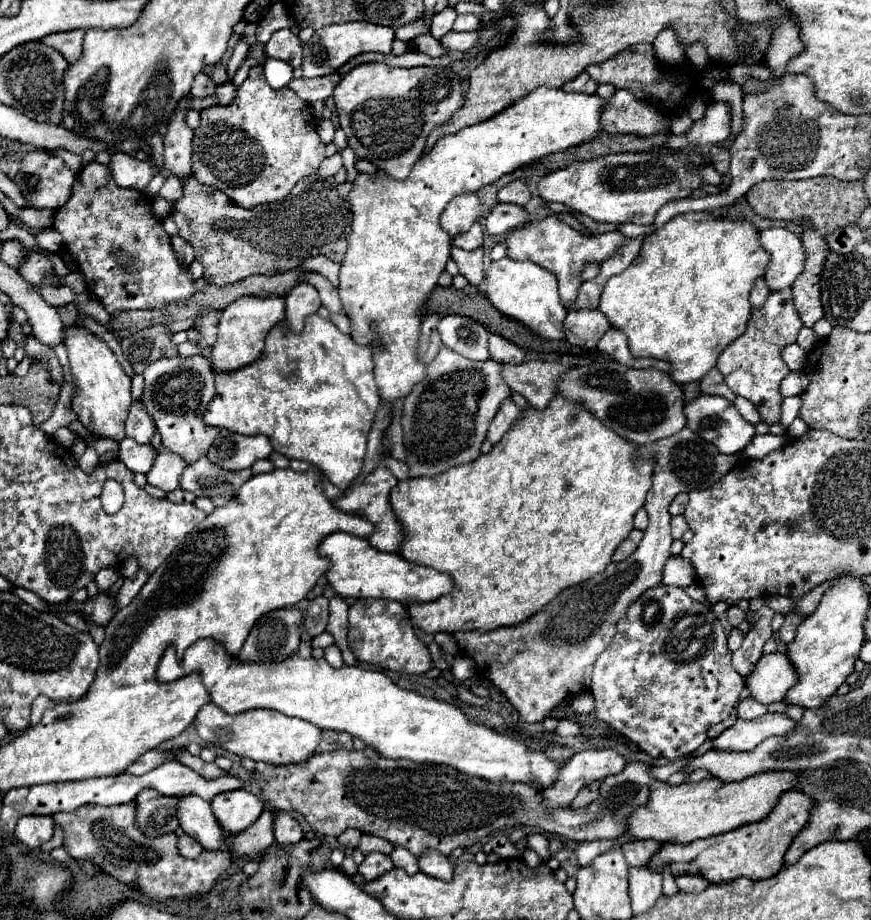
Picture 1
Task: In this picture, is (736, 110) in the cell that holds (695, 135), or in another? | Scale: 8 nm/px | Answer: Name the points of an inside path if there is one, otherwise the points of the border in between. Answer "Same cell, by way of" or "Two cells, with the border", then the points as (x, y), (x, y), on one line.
Two cells, with the border (712, 102), (727, 102), (727, 104), (729, 104), (729, 107), (731, 108), (731, 135), (729, 139), (727, 139), (724, 143), (721, 143), (721, 145)

